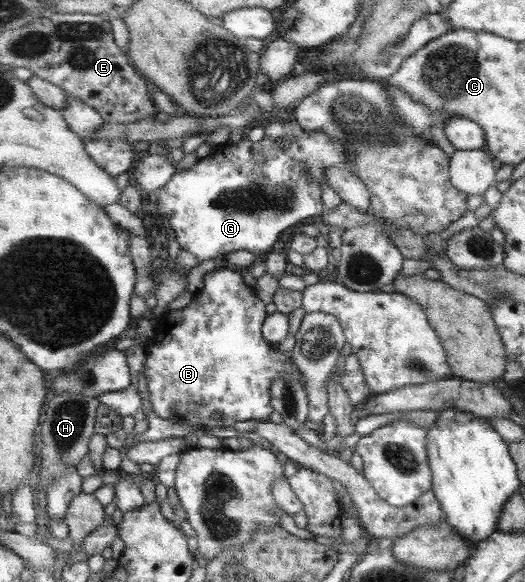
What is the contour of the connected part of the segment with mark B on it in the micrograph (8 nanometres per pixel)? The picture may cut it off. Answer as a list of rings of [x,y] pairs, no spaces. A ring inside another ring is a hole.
[[[228,266],[206,272],[202,279],[203,288],[193,295],[186,307],[175,311],[174,323],[160,330],[158,336],[145,345],[144,374],[153,411],[158,417],[172,421],[176,426],[186,423],[206,428],[228,428],[236,425],[236,421],[268,421],[275,410],[271,403],[273,379],[294,376],[306,388],[305,376],[295,366],[290,354],[276,352],[276,345],[265,339],[263,327],[269,317],[266,303],[256,295],[254,287],[244,283],[244,276]],[[214,411],[222,413],[222,419],[212,418]]]

